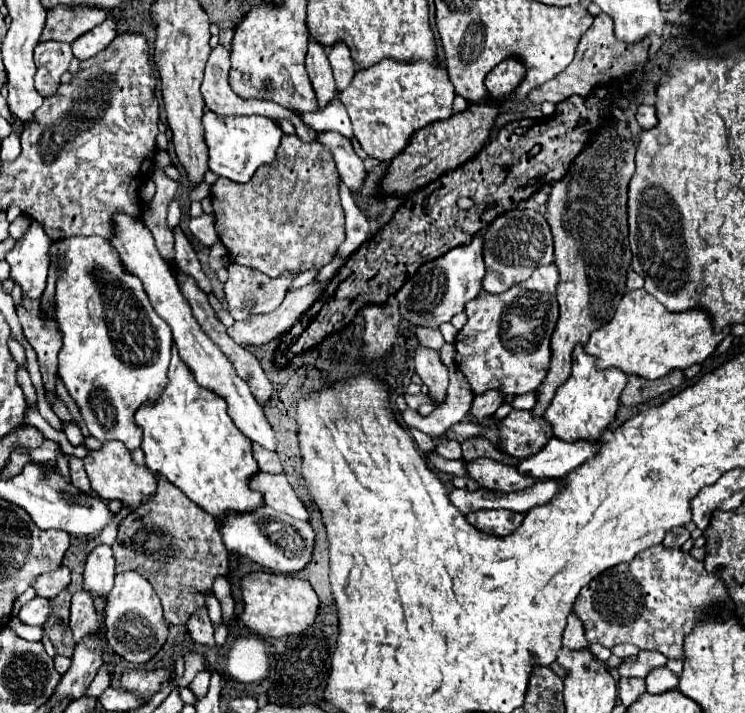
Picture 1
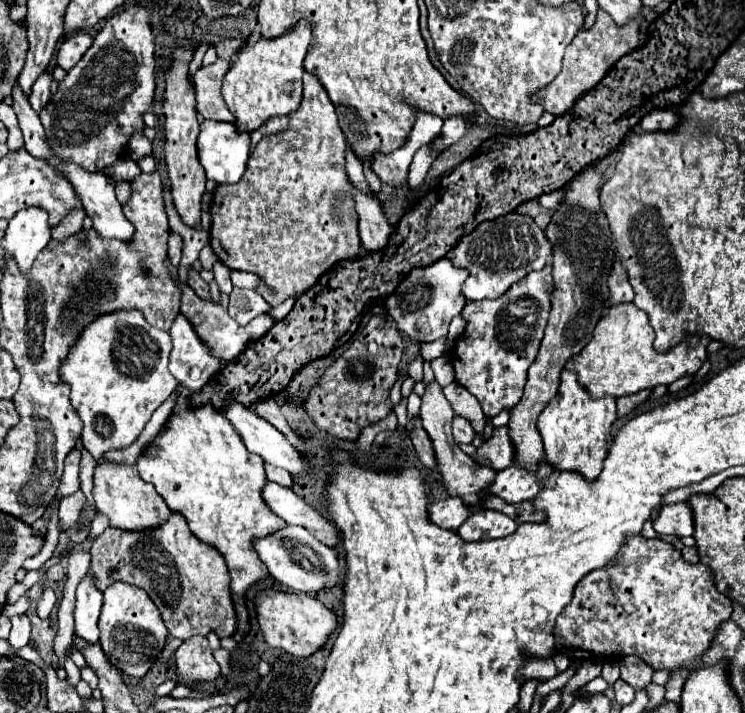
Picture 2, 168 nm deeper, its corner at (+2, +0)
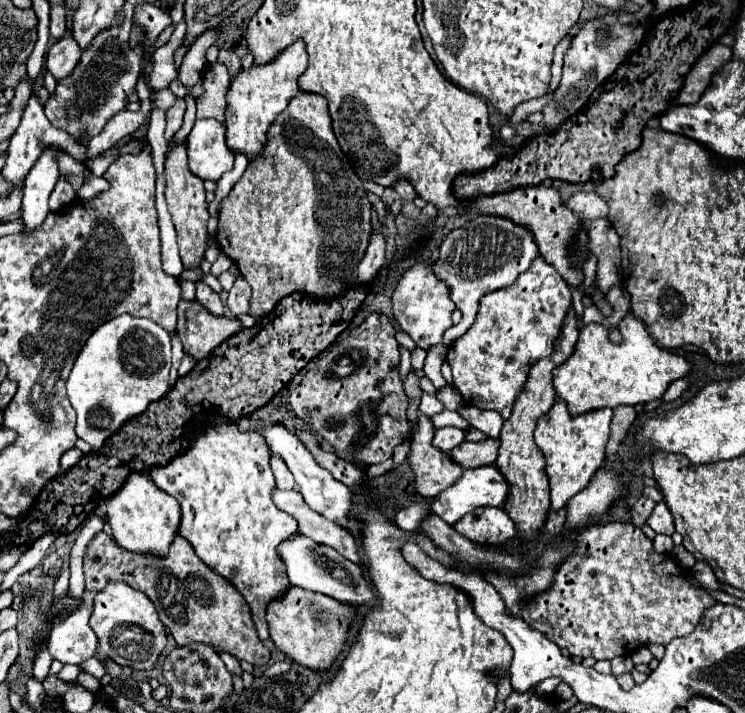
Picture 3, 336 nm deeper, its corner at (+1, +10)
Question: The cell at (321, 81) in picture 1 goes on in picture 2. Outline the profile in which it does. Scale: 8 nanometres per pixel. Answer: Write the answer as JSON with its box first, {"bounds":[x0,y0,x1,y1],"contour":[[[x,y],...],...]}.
{"bounds":[211,72,361,308],"contour":[[[305,72],[303,74],[303,100],[299,110],[295,110],[293,114],[289,114],[289,126],[281,132],[275,134],[267,134],[259,140],[259,144],[255,146],[255,152],[249,156],[247,162],[247,170],[241,178],[241,182],[237,184],[219,184],[215,194],[213,194],[213,202],[211,202],[211,248],[217,254],[217,258],[231,270],[243,270],[243,272],[251,272],[257,274],[261,278],[261,284],[255,288],[273,308],[281,302],[285,302],[291,296],[301,296],[305,290],[309,290],[313,284],[317,284],[317,280],[321,278],[321,274],[325,274],[325,270],[333,268],[337,262],[349,260],[349,258],[357,258],[361,252],[361,240],[357,234],[357,214],[353,214],[353,184],[347,178],[347,170],[345,170],[345,136],[339,128],[337,122],[337,114],[335,114],[335,106],[331,104],[331,100],[327,98],[325,88],[321,86],[321,82]]]}

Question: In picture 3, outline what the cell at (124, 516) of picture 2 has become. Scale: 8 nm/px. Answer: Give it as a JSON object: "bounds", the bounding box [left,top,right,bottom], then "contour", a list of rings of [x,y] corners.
{"bounds":[104,472,180,556],"contour":[[[132,472],[122,490],[104,500],[106,516],[112,526],[112,536],[118,544],[132,552],[152,552],[156,556],[166,556],[168,546],[180,526],[180,506],[176,498],[158,488],[144,472]]]}

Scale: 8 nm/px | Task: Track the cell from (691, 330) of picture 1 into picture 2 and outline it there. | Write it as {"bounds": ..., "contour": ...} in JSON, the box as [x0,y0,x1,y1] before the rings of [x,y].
{"bounds":[573,302,711,398],"contour":[[[633,302],[611,306],[597,322],[591,342],[579,352],[579,356],[573,358],[573,372],[577,374],[581,386],[589,390],[591,398],[621,398],[641,390],[651,390],[659,384],[669,386],[683,376],[695,374],[705,362],[705,348],[711,342],[707,336],[703,336],[697,338],[695,344],[681,342],[667,354],[659,354],[653,350],[653,340],[655,332],[643,310],[639,310]]]}

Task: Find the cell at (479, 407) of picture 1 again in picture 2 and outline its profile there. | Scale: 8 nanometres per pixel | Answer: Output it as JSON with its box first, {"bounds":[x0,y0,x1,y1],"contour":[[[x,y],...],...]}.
{"bounds":[453,416,475,444],"contour":[[[455,416],[453,418],[453,440],[457,444],[471,444],[473,438],[475,438],[475,432],[473,432],[471,424],[465,418]]]}

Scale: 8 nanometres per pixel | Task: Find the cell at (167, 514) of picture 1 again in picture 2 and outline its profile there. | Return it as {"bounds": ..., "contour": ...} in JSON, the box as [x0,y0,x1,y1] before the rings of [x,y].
{"bounds":[89,512,237,640],"contour":[[[173,512],[163,526],[137,534],[107,528],[91,546],[89,574],[95,576],[101,592],[113,582],[143,588],[159,608],[173,638],[187,640],[195,634],[207,636],[209,632],[225,638],[233,636],[237,628],[237,616],[229,590],[229,572],[221,554],[217,554],[213,546],[199,542],[185,524],[185,518],[177,512]]]}

